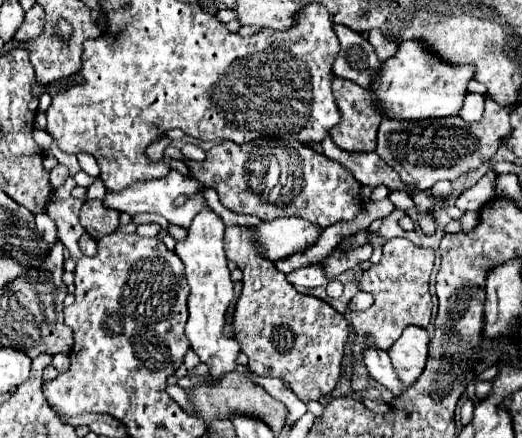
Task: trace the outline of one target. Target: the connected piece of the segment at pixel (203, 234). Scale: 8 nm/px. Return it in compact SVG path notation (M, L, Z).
M205 205L201 213L193 219L191 227L187 229L187 237L177 241L175 245L175 253L181 257L185 265L185 277L191 287L189 301L187 301L189 321L185 327L185 335L193 351L199 355L199 359L211 367L213 379L233 371L237 365L235 355L241 351L235 339L221 335L225 325L225 313L233 299L233 281L223 251L223 235L225 235L225 225L221 217L209 205Z

